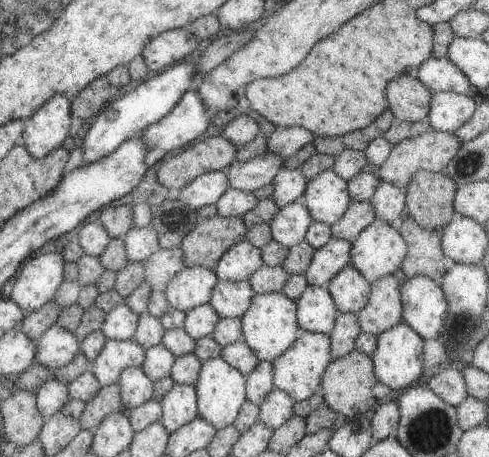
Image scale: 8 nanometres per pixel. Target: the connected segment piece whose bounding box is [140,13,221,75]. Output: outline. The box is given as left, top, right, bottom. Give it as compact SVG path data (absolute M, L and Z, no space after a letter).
M215 13L196 18L184 27L160 32L145 43L141 58L149 74L156 74L181 62L195 50L199 41L213 38L220 29Z

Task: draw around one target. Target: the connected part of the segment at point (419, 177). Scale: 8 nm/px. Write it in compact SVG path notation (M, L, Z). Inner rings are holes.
M419 170L408 180L405 189L404 212L417 226L439 232L453 218L452 200L456 184L448 176L440 172Z

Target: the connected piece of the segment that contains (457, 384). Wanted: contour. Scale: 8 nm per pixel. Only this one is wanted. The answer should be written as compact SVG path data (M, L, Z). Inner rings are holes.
M443 365L435 369L433 376L426 380L424 386L449 406L457 406L467 396L458 365Z

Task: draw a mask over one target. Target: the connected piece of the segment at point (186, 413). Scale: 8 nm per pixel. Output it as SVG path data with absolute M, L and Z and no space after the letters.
M173 383L160 401L159 424L168 433L197 417L194 385Z

